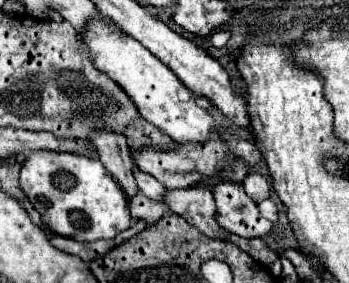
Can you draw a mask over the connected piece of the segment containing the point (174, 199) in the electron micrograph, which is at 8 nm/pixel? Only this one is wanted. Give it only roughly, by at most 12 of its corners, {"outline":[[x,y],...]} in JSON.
{"outline":[[205,187],[167,189],[163,203],[203,235],[223,239]]}

